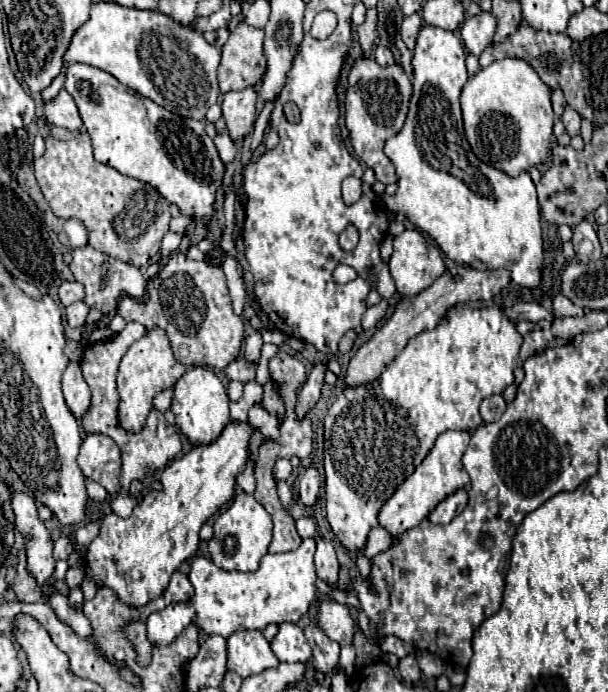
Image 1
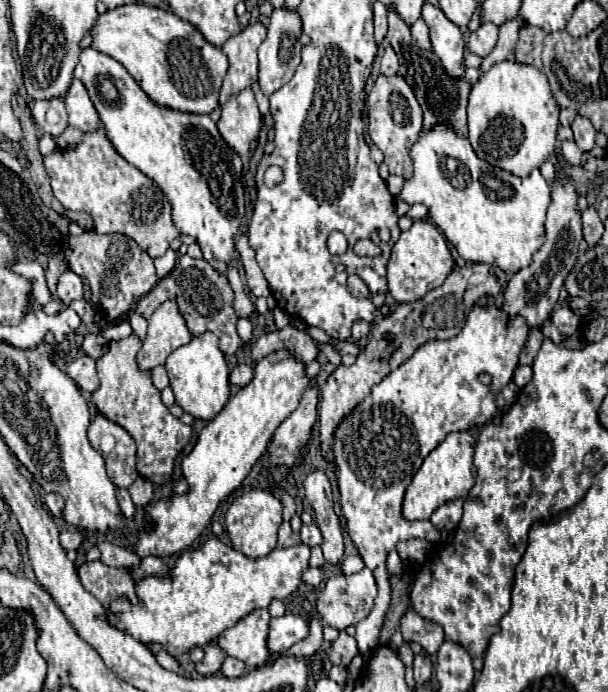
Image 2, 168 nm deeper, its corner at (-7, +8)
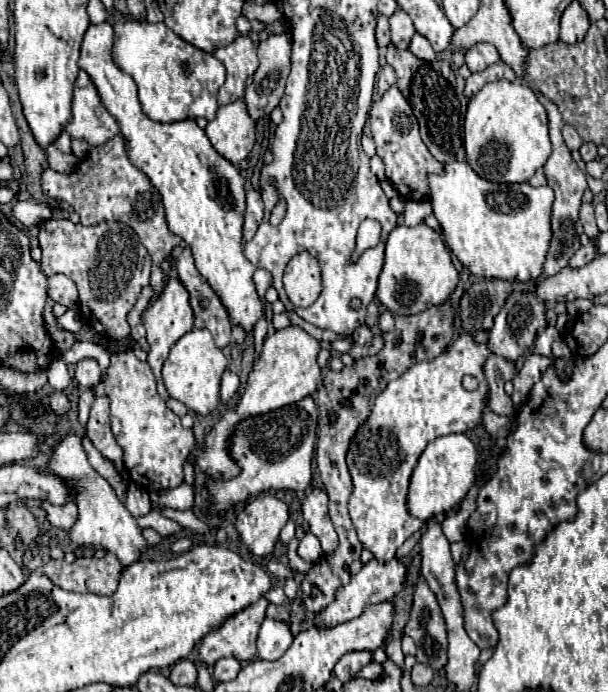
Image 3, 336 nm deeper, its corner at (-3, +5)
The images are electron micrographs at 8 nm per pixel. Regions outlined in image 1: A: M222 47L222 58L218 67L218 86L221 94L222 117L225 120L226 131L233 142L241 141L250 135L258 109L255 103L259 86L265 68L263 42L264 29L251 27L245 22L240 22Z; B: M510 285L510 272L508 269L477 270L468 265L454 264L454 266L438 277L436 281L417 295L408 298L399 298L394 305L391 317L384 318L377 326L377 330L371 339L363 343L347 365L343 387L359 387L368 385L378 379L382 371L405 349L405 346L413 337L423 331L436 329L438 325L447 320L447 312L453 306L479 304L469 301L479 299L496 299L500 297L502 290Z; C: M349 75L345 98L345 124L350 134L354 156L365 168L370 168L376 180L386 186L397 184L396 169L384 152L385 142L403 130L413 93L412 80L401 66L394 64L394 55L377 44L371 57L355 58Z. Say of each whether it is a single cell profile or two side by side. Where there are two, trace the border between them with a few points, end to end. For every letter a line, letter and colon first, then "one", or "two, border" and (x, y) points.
A: two, border (256, 87), (247, 86), (240, 90), (229, 90), (221, 95)
B: one
C: two, border (372, 55), (381, 66), (394, 64)

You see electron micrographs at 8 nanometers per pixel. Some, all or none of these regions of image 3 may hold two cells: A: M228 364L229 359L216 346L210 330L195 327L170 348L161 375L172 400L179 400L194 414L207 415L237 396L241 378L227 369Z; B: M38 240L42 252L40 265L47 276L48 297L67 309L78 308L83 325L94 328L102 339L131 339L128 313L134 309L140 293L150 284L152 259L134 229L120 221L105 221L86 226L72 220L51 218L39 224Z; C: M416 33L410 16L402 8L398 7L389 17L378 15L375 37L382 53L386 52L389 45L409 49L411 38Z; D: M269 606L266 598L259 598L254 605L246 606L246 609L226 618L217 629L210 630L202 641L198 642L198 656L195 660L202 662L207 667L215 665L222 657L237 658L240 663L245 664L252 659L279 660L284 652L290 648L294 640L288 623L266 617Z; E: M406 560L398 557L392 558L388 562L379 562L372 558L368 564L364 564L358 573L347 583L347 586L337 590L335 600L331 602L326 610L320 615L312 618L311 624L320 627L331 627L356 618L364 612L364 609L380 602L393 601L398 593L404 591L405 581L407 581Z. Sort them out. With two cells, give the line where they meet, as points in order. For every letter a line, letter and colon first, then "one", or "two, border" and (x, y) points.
A: two, border (227, 369), (220, 377), (219, 400), (221, 403)
B: two, border (47, 277), (54, 273), (63, 273), (69, 277), (77, 290), (78, 307)
C: two, border (389, 17), (389, 31), (390, 44)
D: two, border (265, 616), (261, 621), (256, 636), (256, 657)
E: one

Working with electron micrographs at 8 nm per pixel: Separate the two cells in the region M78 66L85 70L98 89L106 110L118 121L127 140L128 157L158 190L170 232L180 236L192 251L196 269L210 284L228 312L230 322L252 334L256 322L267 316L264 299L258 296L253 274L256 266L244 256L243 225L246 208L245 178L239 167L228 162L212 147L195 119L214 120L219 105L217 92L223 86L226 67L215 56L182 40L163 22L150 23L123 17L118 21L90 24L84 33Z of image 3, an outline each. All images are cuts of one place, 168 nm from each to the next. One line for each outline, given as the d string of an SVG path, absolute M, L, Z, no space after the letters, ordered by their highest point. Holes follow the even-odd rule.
M122 16L112 23L114 61L134 80L138 101L148 118L161 123L216 118L219 109L217 92L226 77L226 67L222 62L211 53L182 40L163 22L152 24Z
M111 20L100 24L90 24L84 33L80 48L78 66L85 70L98 89L100 99L106 110L118 121L120 134L127 140L128 157L132 164L142 170L148 179L152 181L154 188L158 190L164 205L165 218L170 232L180 236L192 251L196 269L210 284L210 288L220 298L228 312L230 322L240 326L248 335L252 334L256 322L267 316L264 307L267 305L264 299L258 296L253 274L256 266L244 256L243 225L246 208L245 178L239 167L228 162L212 147L201 125L198 126L195 119L181 120L178 122L161 123L154 122L144 114L138 101L137 86L134 80L126 74L113 58L114 30Z

